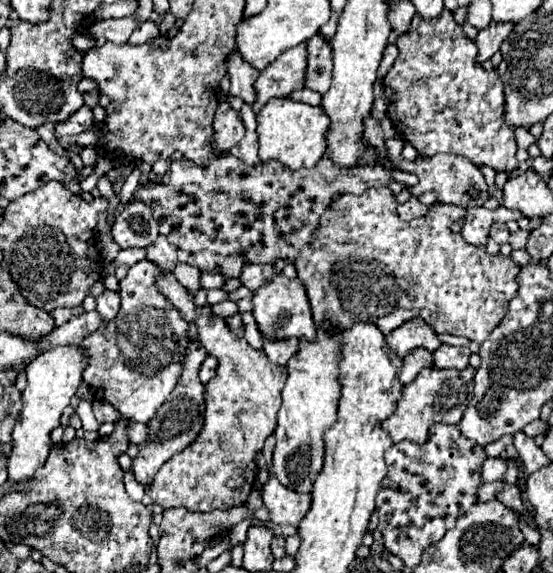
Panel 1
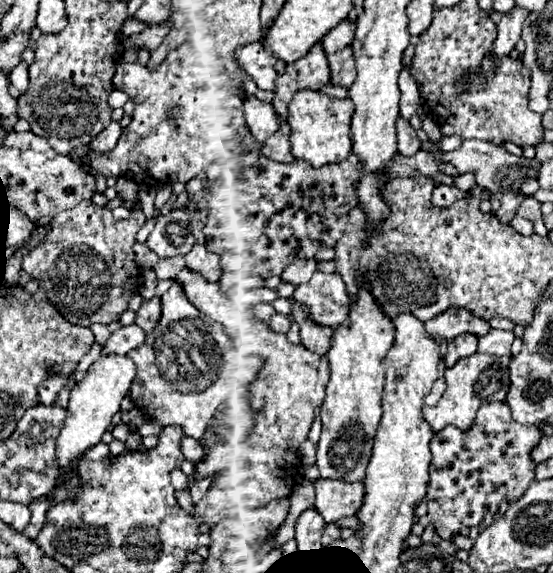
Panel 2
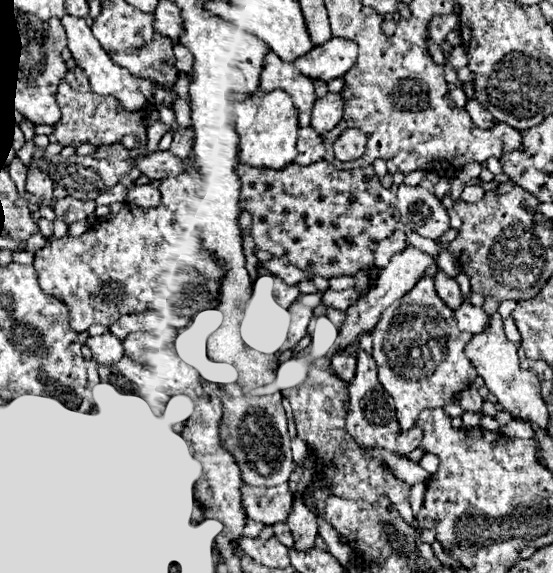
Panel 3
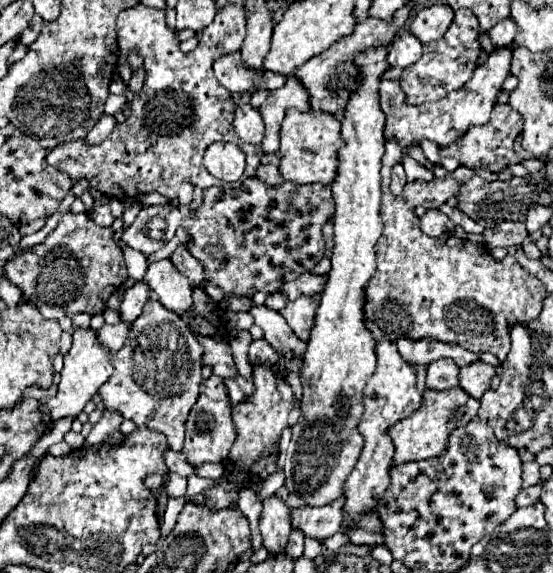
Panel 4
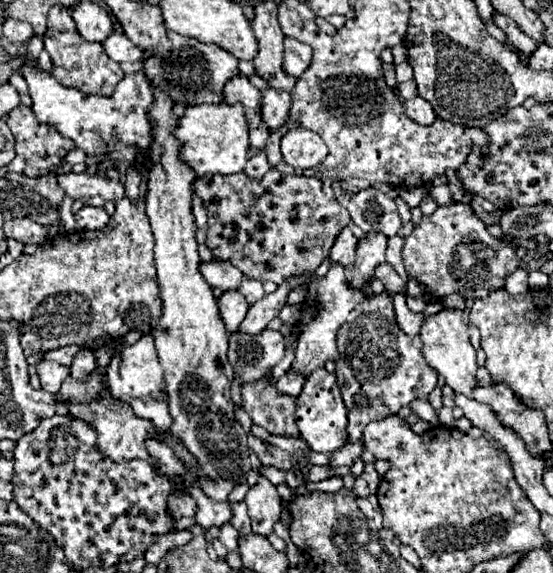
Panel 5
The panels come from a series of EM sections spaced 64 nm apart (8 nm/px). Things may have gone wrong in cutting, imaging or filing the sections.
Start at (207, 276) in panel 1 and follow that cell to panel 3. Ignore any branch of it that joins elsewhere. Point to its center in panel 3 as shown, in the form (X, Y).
(347, 282)

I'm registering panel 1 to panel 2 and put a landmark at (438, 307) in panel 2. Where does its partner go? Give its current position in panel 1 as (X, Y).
(400, 319)

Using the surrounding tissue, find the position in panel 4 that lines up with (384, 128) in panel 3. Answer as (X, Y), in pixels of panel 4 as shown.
(190, 147)

